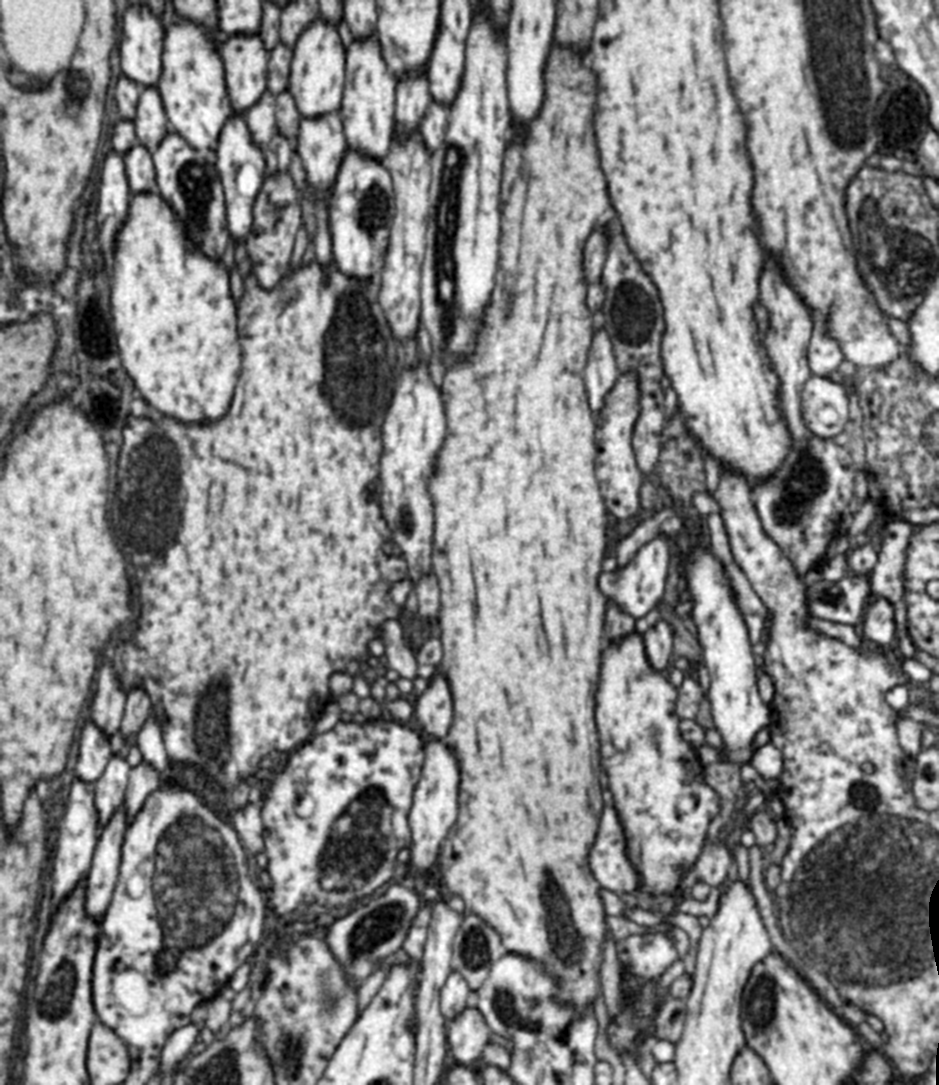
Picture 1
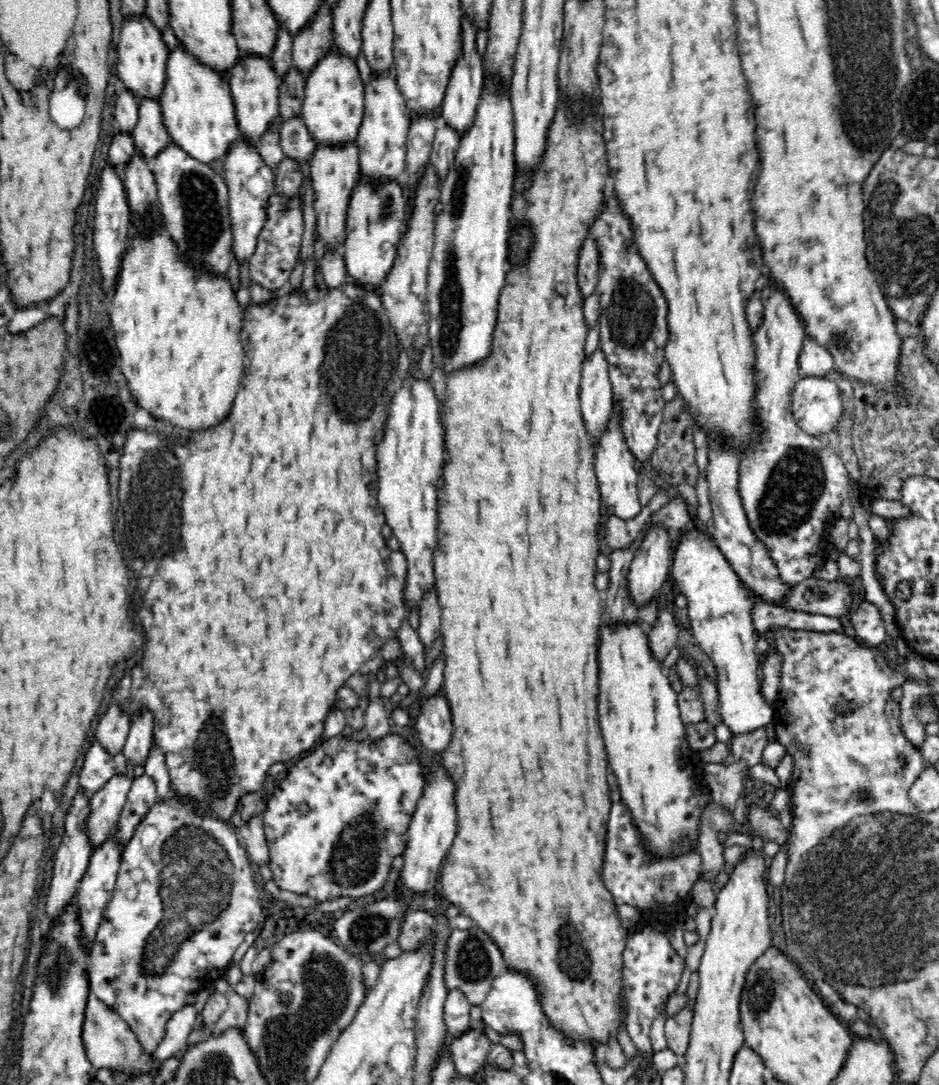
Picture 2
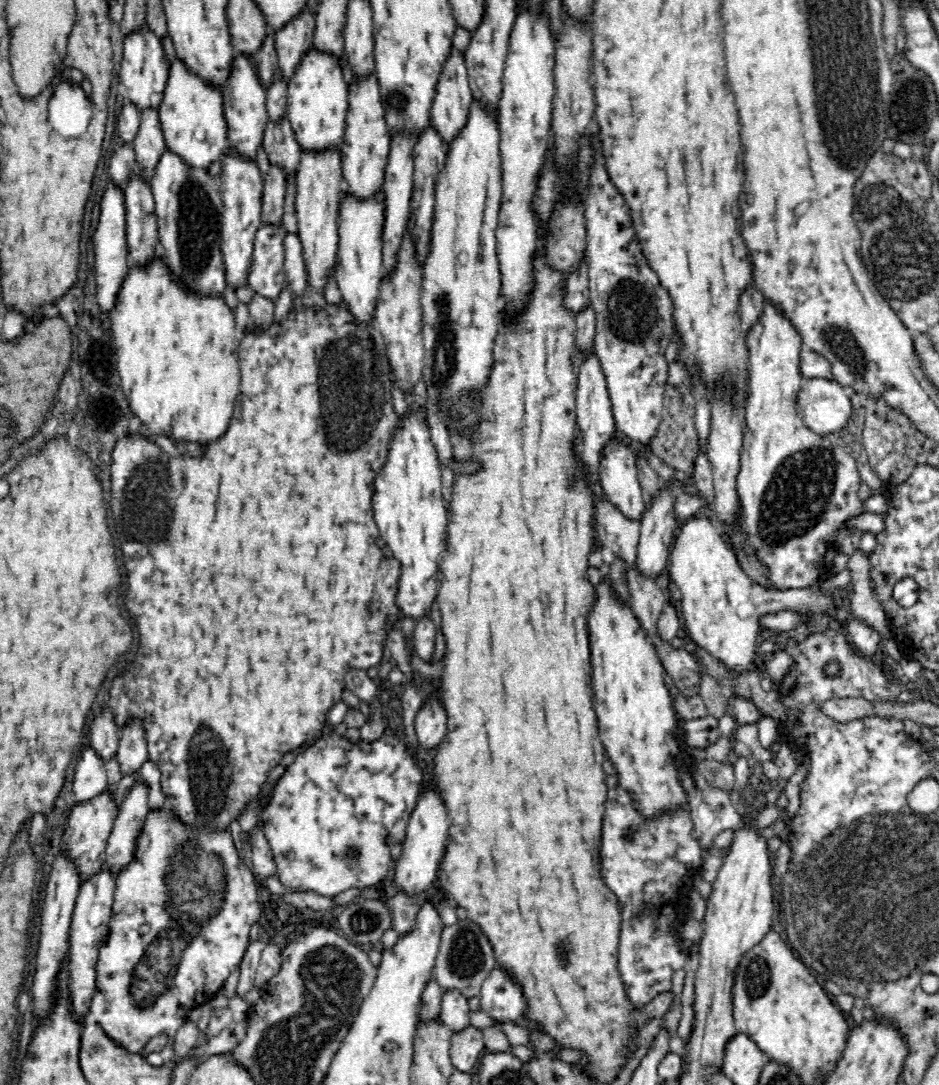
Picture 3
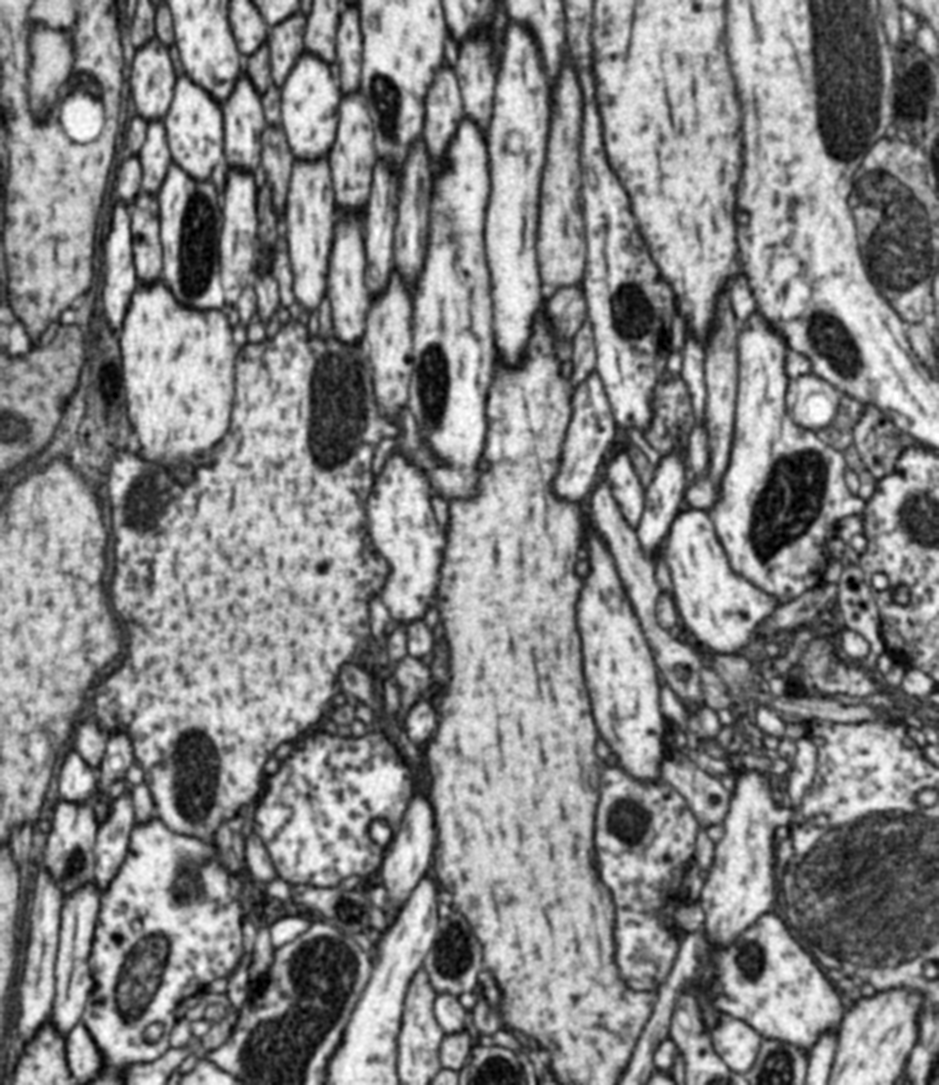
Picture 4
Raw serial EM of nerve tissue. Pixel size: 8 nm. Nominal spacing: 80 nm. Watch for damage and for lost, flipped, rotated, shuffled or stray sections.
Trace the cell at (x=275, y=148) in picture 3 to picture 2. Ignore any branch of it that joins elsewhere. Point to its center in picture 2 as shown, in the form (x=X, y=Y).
(x=298, y=142)

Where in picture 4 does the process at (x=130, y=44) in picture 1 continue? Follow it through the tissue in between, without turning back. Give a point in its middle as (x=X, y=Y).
(x=152, y=78)

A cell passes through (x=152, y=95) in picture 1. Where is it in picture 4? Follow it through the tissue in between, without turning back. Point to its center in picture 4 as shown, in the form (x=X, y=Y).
(x=155, y=156)

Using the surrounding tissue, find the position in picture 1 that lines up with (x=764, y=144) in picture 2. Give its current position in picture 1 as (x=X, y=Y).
(x=750, y=151)

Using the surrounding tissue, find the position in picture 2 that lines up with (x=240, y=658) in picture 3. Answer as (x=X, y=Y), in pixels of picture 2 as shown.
(x=245, y=668)

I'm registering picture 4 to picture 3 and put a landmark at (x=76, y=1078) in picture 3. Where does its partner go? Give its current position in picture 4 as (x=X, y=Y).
(x=67, y=1076)

